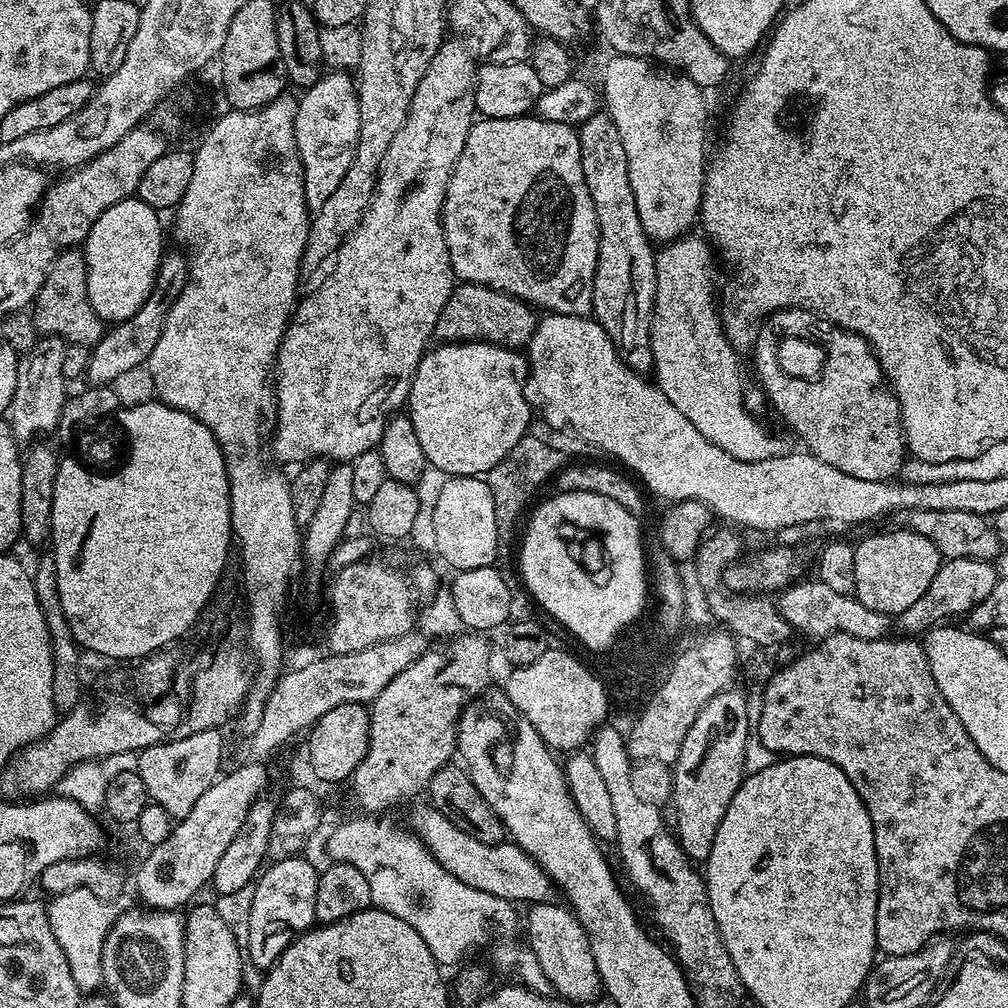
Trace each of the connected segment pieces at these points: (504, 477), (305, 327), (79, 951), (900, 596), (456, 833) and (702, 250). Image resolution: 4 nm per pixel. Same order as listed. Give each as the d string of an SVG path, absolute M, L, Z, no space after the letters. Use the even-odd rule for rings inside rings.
M529 434L520 439L518 446L514 446L514 450L510 450L510 454L506 454L506 458L498 462L498 466L486 473L490 494L494 494L494 518L498 521L498 553L501 557L508 556L511 552L513 555L522 521L537 499L536 491L547 480L549 483L565 463L566 457L554 445L539 440L535 434Z
M456 38L445 39L440 45L438 54L426 70L422 82L418 82L418 90L414 90L414 102L410 102L410 110L406 114L406 122L398 134L394 134L394 142L390 142L390 150L386 150L384 165L380 168L380 177L376 183L376 192L372 196L370 206L362 218L360 225L348 235L343 246L336 251L331 261L332 273L320 284L317 292L297 303L280 343L274 365L274 391L276 394L276 426L270 444L276 447L279 463L303 465L307 461L323 460L327 462L351 462L359 458L364 452L373 451L379 445L384 427L393 415L399 413L408 403L408 395L412 389L412 376L418 370L418 362L424 357L430 341L433 339L438 322L438 314L442 314L442 306L450 298L454 287L454 277L450 266L450 254L446 250L444 237L444 199L446 186L450 182L450 174L458 162L458 154L462 154L462 146L466 146L466 134L470 134L476 111L476 70L477 61L473 53L468 52Z
M79 888L70 890L61 896L51 897L47 905L50 929L58 940L69 962L70 973L81 993L92 994L103 985L102 978L102 946L106 942L106 934L110 934L112 923L118 915L117 905L94 898L90 890Z
M896 526L893 532L876 532L854 547L855 598L862 606L870 606L870 610L899 617L930 590L930 582L934 582L941 563L940 551L922 534L903 526Z
M425 806L416 808L412 812L411 831L430 850L430 854L444 867L447 872L454 874L466 886L474 890L486 890L486 894L494 894L499 900L519 902L525 900L525 905L550 904L557 899L558 889L551 878L526 854L526 850L517 844L505 842L503 844L487 844L478 842L466 830L458 830L450 818L446 818L437 808Z
M685 234L656 252L656 301L652 311L654 383L662 390L662 394L666 394L666 398L670 398L671 404L695 426L698 434L702 434L702 438L714 442L714 446L722 446L722 450L726 450L726 454L730 454L735 460L765 460L781 451L780 440L771 436L752 417L755 415L744 406L746 392L744 376L740 373L741 353L732 347L728 337L724 335L724 325L718 307L718 288L712 285L714 252L699 235L697 236Z

